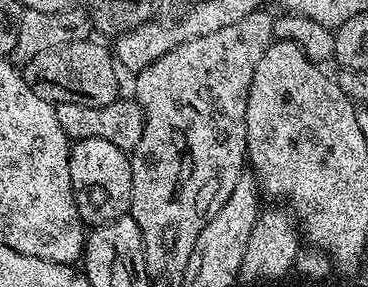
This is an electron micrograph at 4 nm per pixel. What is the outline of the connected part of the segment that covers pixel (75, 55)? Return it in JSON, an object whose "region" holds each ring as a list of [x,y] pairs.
{"region":[[[88,39],[45,51],[26,62],[21,72],[31,90],[54,106],[61,103],[81,103],[99,109],[102,105],[113,104],[120,96],[115,69],[117,70],[117,65],[113,60],[112,50],[108,46],[106,49],[105,46],[98,45],[95,39]]]}

